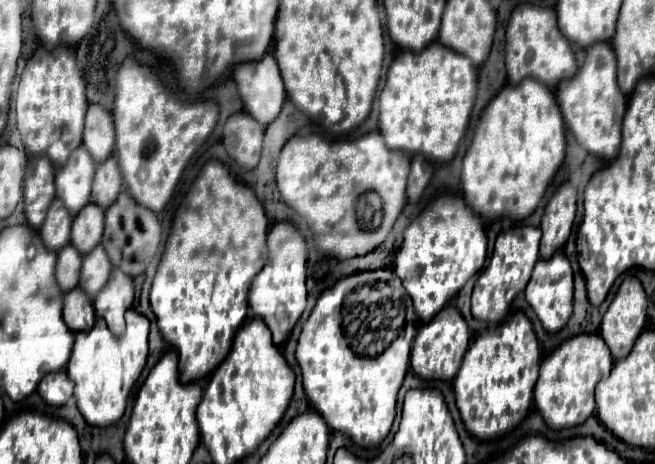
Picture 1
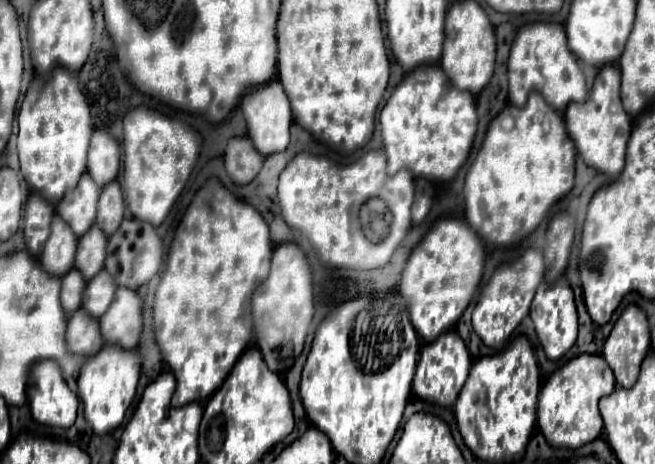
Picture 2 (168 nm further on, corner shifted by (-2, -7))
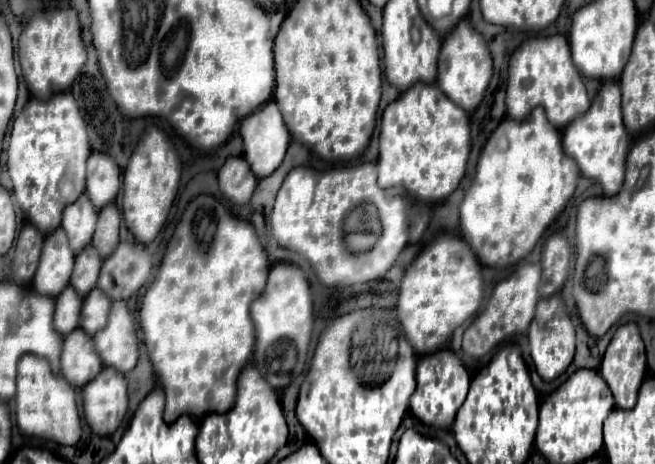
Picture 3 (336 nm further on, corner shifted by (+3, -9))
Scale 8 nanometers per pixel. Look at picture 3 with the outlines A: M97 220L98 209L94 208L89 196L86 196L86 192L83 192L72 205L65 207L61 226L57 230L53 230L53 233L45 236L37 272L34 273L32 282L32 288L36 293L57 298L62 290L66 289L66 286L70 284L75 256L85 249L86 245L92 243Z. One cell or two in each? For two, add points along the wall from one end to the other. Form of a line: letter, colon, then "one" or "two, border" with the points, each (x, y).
A: two, border (60, 226), (66, 234), (69, 248), (75, 254)

